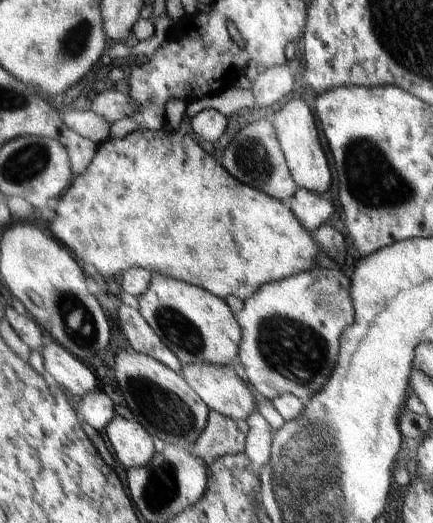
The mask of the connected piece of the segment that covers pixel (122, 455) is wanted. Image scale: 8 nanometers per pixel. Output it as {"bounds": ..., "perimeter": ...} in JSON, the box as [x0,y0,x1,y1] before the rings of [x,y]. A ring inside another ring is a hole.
{"bounds":[105,416,156,471],"perimeter":[[[115,416],[105,429],[116,457],[127,471],[143,467],[156,453],[153,437],[140,426],[136,419]]]}

